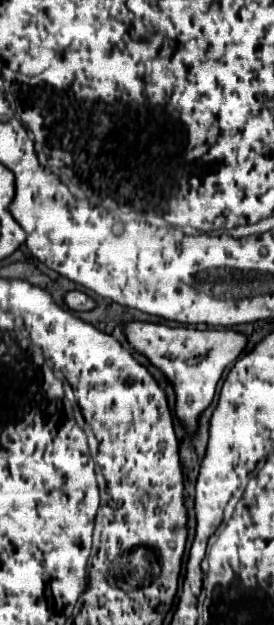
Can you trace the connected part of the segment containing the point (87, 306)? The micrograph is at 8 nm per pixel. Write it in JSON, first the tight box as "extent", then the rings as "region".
{"extent":[66,292,96,312],"region":[[[68,292],[66,294],[66,306],[70,310],[76,310],[76,312],[88,312],[88,310],[96,308],[96,302],[84,292]]]}

